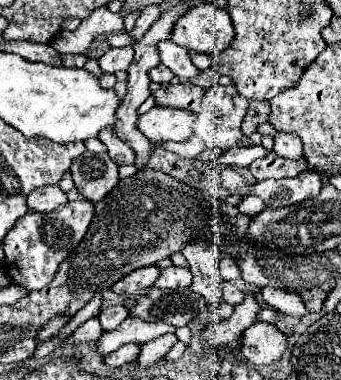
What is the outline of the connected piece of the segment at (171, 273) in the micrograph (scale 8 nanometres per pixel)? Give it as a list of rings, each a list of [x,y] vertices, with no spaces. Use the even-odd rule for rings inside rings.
[[[168,266],[160,272],[158,280],[156,280],[156,288],[160,290],[176,290],[176,288],[186,288],[192,282],[192,272],[186,268],[178,268],[178,266]]]

